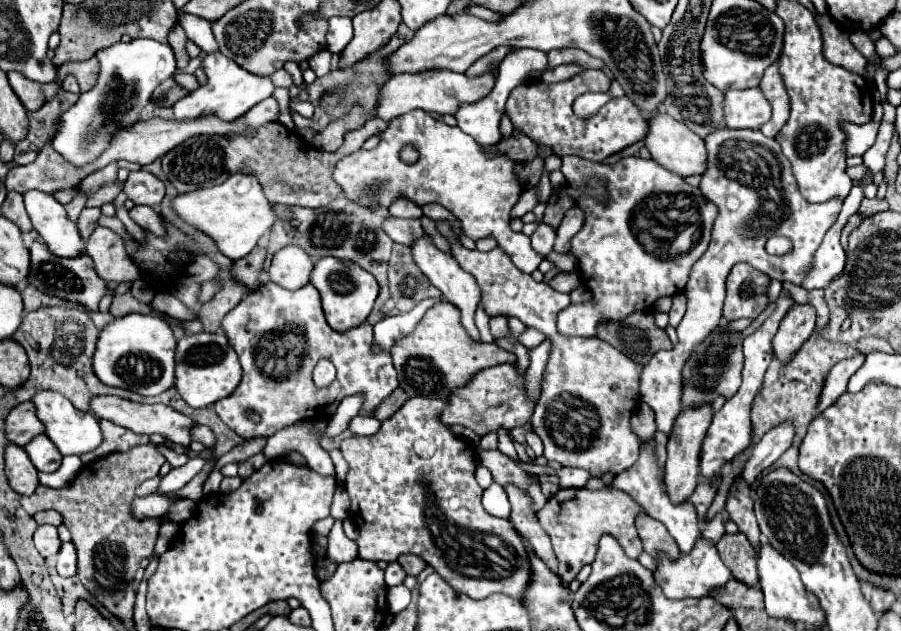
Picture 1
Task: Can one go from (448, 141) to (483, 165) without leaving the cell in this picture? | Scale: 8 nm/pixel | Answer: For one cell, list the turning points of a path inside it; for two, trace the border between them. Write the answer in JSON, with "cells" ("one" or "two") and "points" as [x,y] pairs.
{"cells":"one","points":[[464,155]]}

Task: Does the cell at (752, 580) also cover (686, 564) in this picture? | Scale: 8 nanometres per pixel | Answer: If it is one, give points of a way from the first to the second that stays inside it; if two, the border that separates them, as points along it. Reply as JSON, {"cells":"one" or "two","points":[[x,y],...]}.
{"cells":"two","points":[[716,545],[718,554],[722,562],[732,573],[733,579]]}

